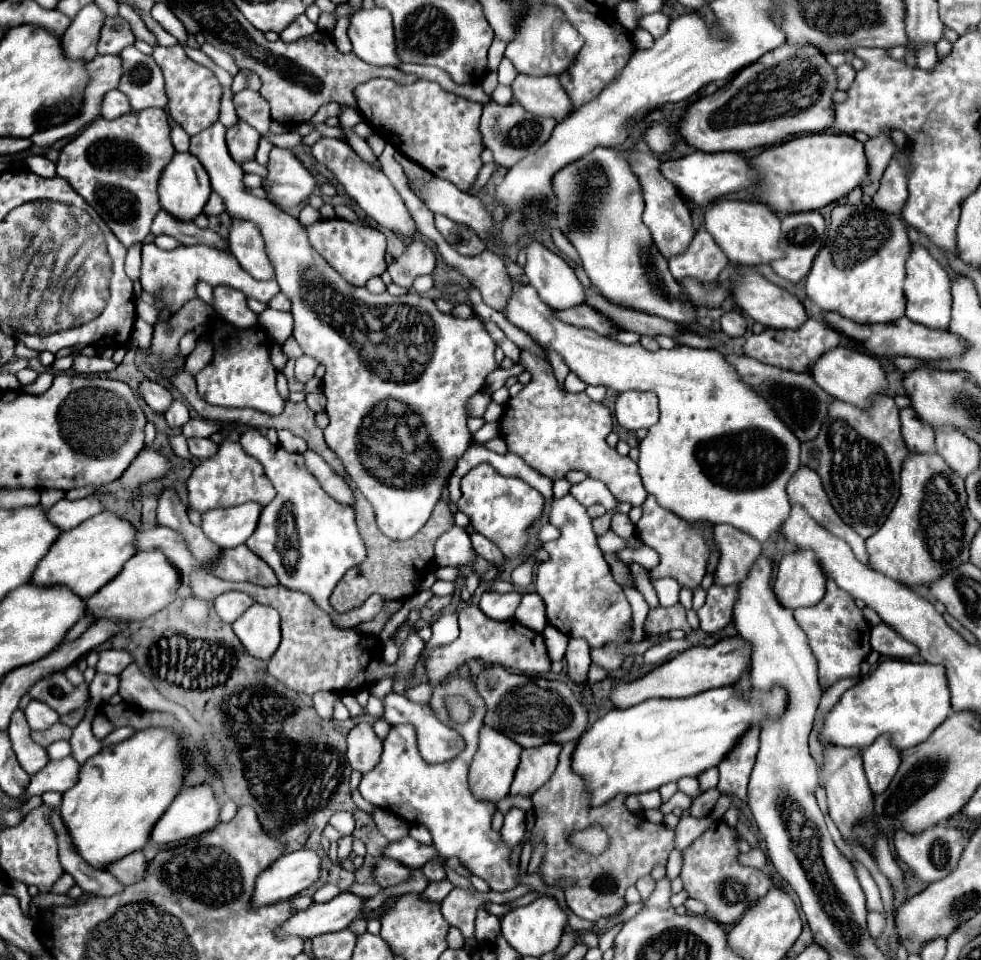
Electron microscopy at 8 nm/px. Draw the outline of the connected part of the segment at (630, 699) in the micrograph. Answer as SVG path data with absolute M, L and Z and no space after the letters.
M725 637L713 647L691 647L673 659L665 661L663 665L651 669L643 677L629 681L629 683L617 683L611 689L611 703L615 709L625 709L631 705L637 705L645 699L681 699L681 697L693 697L697 693L705 693L709 689L717 687L729 687L733 685L741 673L749 667L749 645L741 637Z

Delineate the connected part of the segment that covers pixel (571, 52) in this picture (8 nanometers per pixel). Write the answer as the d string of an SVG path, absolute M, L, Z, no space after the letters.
M537 5L537 9L529 9L521 21L517 21L517 33L513 41L505 49L505 57L509 57L519 73L525 75L555 75L559 77L573 65L577 53L581 51L581 35L573 27L573 23L557 9L557 5Z

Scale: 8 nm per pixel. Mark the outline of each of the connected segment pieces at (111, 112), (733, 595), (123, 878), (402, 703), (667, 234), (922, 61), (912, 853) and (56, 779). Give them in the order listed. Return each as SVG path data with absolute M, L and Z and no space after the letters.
M117 89L109 91L103 97L103 103L101 103L101 117L103 119L117 119L129 111L131 111L131 107L129 107L127 97L123 93L119 93Z
M711 585L707 591L705 605L697 611L701 621L701 631L711 635L723 629L725 625L729 625L733 617L735 599L737 599L737 585L729 585L729 587Z
M135 851L123 857L121 861L109 865L109 873L113 873L123 885L133 885L141 881L145 877L145 869L147 869L147 859L143 851Z
M395 692L389 693L389 695L383 699L383 705L385 705L383 717L385 717L391 725L399 725L399 723L411 723L411 725L415 725L415 729L417 729L417 739L419 739L419 753L421 753L421 757L425 757L427 763L443 763L443 761L449 761L449 759L453 759L455 755L459 755L461 749L465 747L465 743L463 743L463 739L459 737L459 733L453 731L451 727L443 725L441 721L437 721L435 715L433 715L433 711L429 709L429 705L421 705L421 703L407 701L403 695Z
M629 151L629 163L631 163L633 171L637 173L637 177L641 181L641 187L643 187L643 197L645 197L643 223L649 227L653 243L657 245L659 253L663 253L665 259L681 255L695 237L691 211L685 207L677 189L659 173L659 161L653 155L639 153L639 151Z
M921 45L921 49L917 49L917 65L921 69L933 69L935 63L937 63L935 45Z
M945 825L929 827L921 835L907 835L907 833L899 831L895 835L893 843L895 843L895 851L897 851L899 859L913 871L913 877L919 879L921 883L927 883L927 885L953 873L953 869L957 869L957 863L959 863L963 849L965 849L965 841L963 841L961 831L957 831L953 827L945 827Z
M65 757L61 761L49 761L47 767L43 767L39 773L31 777L31 783L25 789L25 797L17 801L17 807L21 807L33 795L41 795L45 791L59 791L59 793L67 791L73 783L77 783L77 773L79 765L75 763L73 757Z

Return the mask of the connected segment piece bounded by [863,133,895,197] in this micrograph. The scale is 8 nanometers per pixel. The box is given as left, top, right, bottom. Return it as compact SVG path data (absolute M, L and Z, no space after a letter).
M881 133L873 139L869 139L865 143L865 157L867 157L867 175L869 175L869 183L863 185L863 193L873 196L877 191L879 179L885 171L885 167L889 165L891 157L893 157L893 143L889 139L889 133Z

